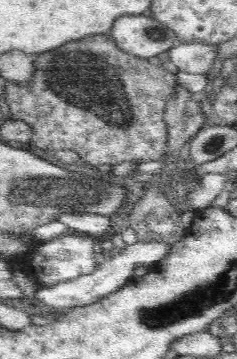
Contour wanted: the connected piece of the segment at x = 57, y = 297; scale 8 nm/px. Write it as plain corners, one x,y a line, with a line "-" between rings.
171,239
166,242
161,241
137,241
135,244
126,245
121,250
115,250
102,263
99,263
91,274
85,274
73,280
59,282
55,286
45,286
37,290
35,299
41,305
53,307
58,312
69,310
73,307
80,307
97,302
101,297
107,296
127,284
128,279
133,276
133,270
137,266
150,265
163,260
174,243

